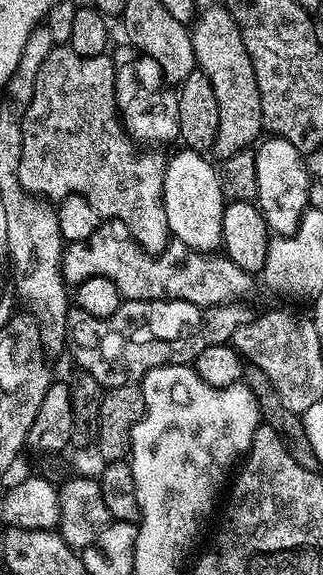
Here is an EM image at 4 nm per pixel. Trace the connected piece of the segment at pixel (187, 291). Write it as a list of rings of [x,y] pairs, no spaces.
[[[99,231],[92,234],[88,243],[69,242],[62,251],[62,278],[76,287],[84,279],[107,277],[116,283],[123,298],[131,301],[187,301],[204,309],[241,302],[254,285],[255,278],[224,255],[197,253],[176,239],[163,253],[155,255],[145,253],[133,237],[122,237]]]

